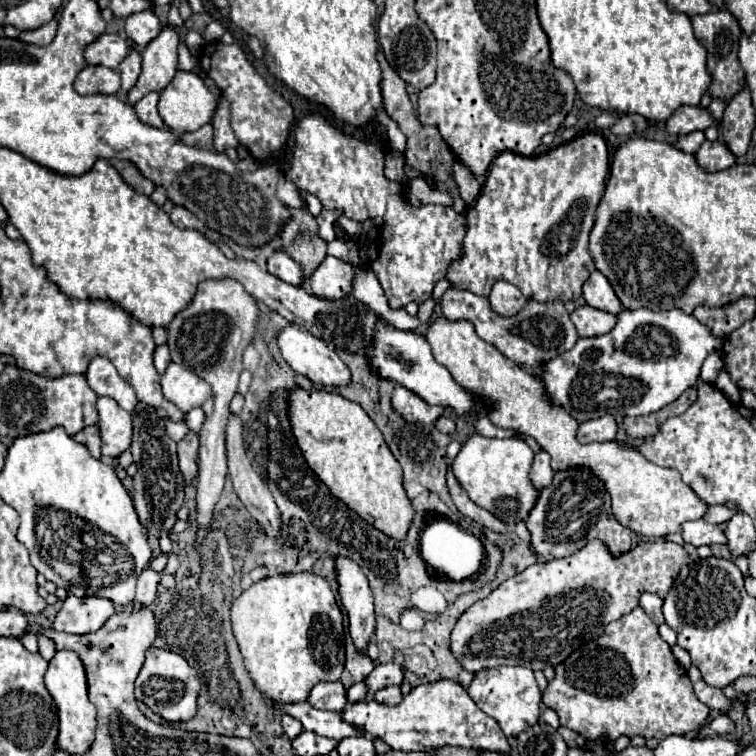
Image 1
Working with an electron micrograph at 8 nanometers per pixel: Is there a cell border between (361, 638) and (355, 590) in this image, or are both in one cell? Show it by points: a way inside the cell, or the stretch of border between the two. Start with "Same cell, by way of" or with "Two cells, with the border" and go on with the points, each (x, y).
Same cell, by way of (360, 634)

